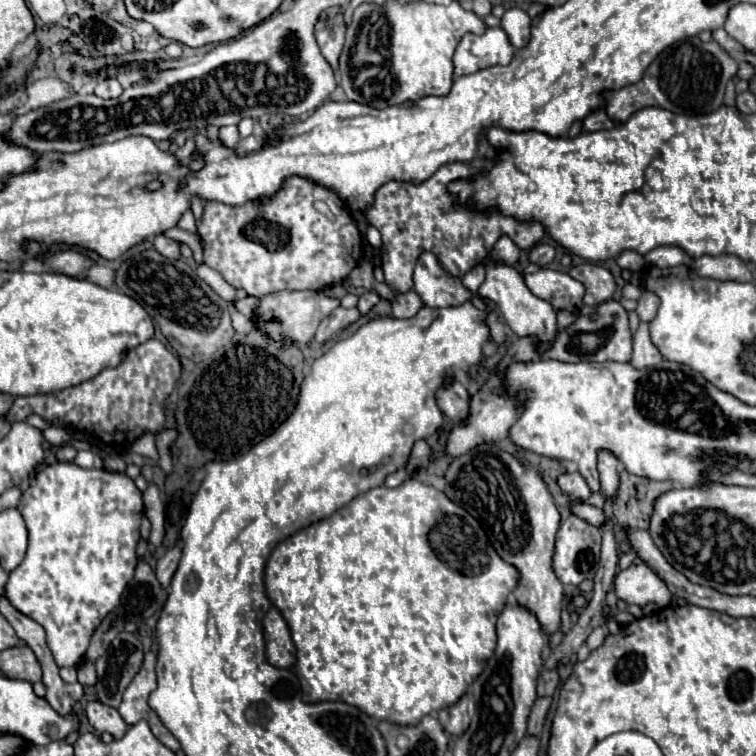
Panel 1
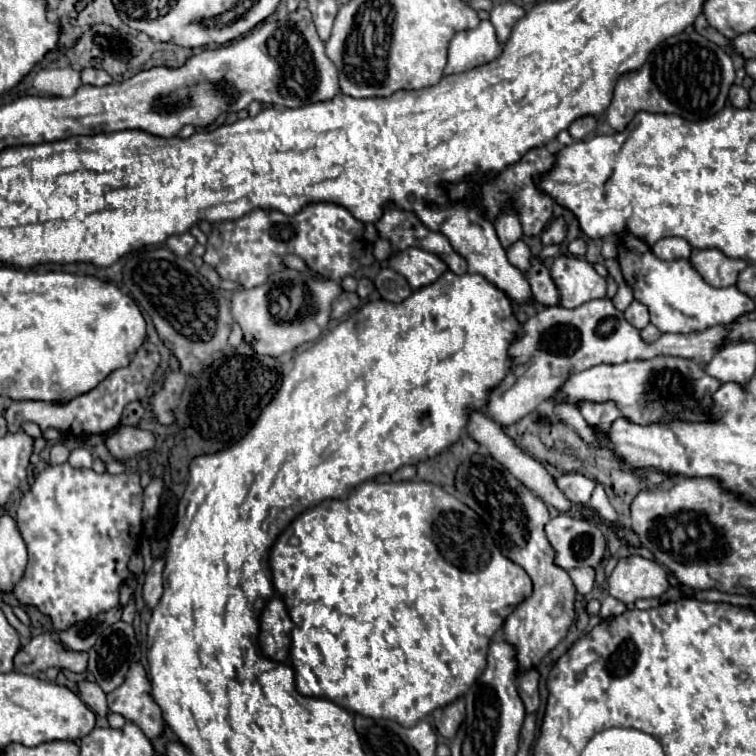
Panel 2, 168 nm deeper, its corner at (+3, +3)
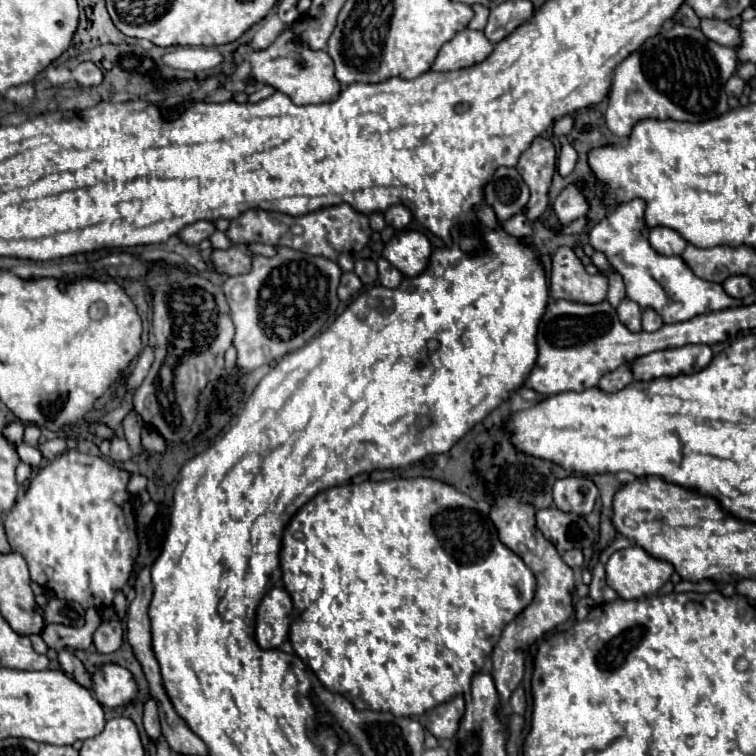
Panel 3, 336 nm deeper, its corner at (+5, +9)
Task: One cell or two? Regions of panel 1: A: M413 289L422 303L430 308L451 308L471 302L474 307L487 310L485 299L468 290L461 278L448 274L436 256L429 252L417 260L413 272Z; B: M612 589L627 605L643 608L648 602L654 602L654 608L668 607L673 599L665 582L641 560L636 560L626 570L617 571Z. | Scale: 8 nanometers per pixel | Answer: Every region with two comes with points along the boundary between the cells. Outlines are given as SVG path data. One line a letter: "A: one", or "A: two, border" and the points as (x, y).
A: one
B: one

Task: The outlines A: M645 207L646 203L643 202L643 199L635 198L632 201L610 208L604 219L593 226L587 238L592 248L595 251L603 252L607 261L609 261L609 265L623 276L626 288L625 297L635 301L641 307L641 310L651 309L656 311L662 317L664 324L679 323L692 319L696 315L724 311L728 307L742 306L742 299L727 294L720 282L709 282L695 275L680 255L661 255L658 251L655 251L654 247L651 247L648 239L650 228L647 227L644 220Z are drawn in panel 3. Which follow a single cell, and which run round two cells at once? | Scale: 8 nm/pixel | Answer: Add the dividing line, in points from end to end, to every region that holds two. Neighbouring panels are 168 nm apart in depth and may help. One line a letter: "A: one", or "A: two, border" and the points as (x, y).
A: one

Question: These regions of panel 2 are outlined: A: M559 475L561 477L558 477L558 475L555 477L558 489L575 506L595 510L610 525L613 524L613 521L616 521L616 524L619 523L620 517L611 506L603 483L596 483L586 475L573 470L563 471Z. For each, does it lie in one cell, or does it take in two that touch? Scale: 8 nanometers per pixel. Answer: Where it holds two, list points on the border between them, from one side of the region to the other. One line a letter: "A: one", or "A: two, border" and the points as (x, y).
A: two, border (596, 483), (586, 503), (587, 507)

